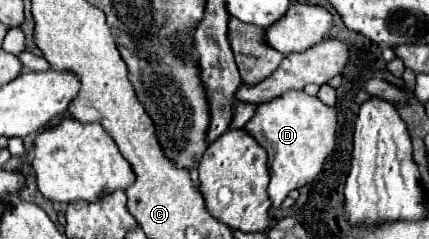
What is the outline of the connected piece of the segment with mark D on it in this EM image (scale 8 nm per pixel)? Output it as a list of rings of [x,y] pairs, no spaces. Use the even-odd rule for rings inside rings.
[[[288,91],[278,99],[262,103],[256,109],[256,115],[244,125],[244,129],[268,153],[268,195],[272,201],[272,209],[278,209],[286,199],[288,191],[312,183],[318,177],[324,161],[334,153],[338,113],[334,107],[322,103],[318,97],[310,97],[304,91]]]

